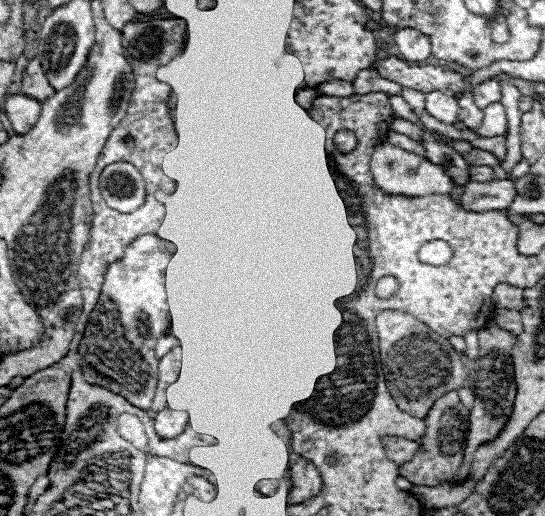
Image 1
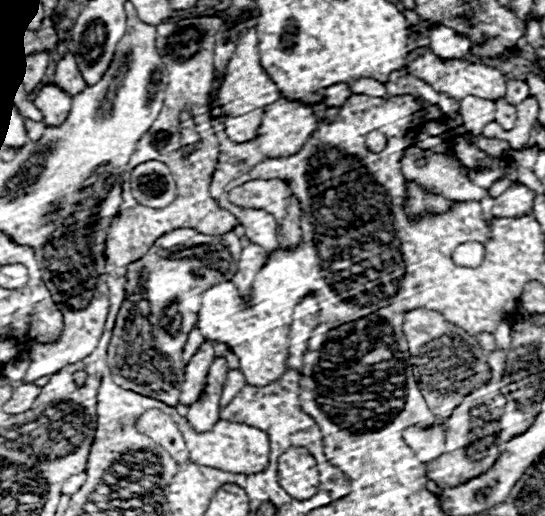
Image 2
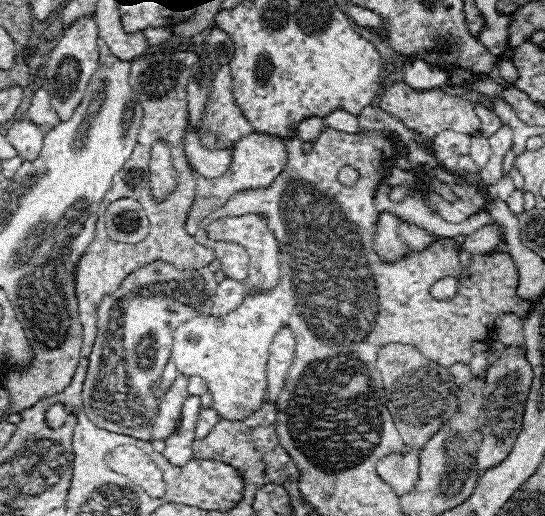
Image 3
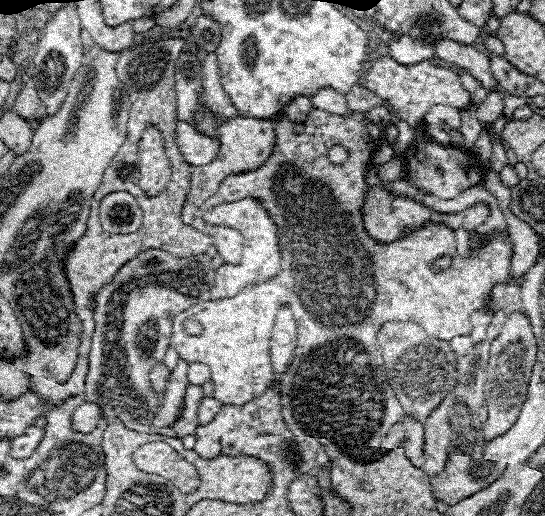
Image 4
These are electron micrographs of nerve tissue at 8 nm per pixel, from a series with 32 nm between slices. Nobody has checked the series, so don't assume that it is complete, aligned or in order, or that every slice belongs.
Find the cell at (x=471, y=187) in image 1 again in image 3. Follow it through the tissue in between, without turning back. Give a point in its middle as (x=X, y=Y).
(x=484, y=240)

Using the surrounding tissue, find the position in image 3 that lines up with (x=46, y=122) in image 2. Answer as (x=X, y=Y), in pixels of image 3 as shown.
(x=19, y=160)

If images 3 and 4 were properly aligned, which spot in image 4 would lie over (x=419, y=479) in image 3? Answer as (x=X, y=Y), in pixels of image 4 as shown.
(x=451, y=462)

